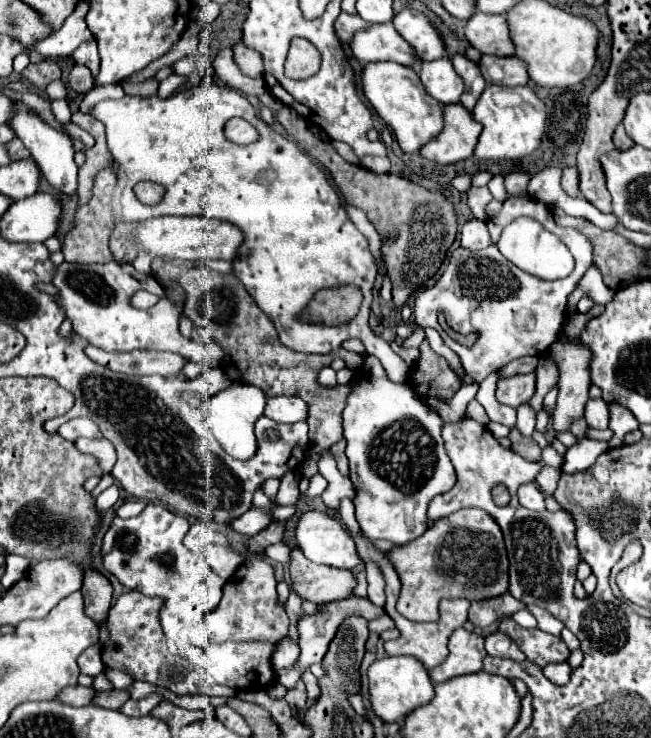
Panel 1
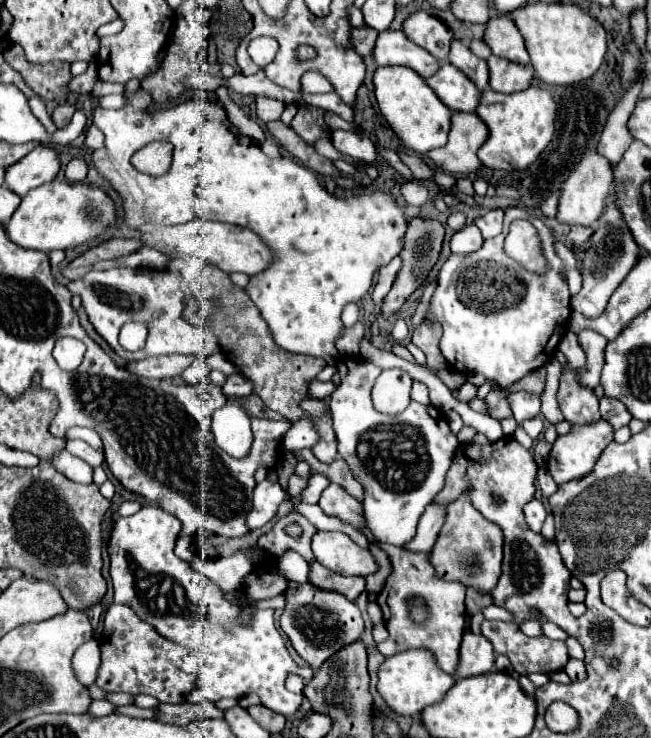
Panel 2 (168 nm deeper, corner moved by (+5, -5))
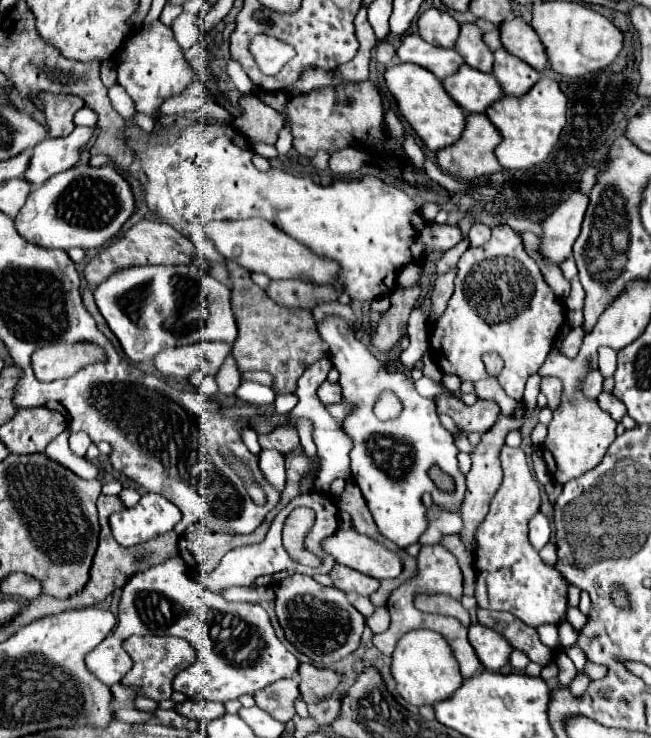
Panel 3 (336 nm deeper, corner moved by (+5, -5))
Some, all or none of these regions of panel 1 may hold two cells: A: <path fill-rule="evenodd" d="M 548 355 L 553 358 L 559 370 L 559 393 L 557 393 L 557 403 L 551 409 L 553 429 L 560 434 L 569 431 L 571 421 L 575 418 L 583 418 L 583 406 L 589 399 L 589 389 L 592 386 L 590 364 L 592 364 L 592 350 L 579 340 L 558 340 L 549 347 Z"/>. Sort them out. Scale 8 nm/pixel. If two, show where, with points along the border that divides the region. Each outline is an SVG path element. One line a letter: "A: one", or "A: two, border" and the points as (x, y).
A: one

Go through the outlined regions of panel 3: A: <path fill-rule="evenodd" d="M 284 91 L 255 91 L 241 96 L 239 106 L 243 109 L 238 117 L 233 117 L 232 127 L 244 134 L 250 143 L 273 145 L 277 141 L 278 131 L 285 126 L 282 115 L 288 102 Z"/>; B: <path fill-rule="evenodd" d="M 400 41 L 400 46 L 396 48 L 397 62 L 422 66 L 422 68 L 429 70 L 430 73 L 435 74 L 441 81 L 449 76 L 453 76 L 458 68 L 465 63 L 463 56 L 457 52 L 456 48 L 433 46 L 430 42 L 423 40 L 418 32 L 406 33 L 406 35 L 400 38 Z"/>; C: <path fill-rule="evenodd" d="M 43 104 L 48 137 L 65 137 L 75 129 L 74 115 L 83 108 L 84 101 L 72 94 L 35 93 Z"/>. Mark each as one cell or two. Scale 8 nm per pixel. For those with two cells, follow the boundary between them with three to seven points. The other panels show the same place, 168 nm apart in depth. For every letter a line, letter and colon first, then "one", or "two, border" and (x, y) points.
A: two, border (255, 91), (262, 100), (281, 113)
B: one
C: one

